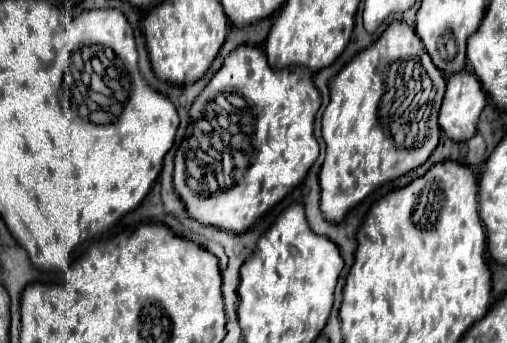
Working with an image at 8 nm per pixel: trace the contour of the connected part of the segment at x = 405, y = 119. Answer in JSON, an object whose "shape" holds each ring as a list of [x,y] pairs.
{"shape":[[[391,22],[383,36],[369,48],[361,50],[329,84],[331,102],[323,112],[323,140],[327,144],[325,162],[319,172],[321,182],[321,212],[329,222],[343,222],[367,194],[377,186],[391,182],[419,168],[437,148],[441,128],[437,122],[445,94],[445,78],[431,62],[423,42],[413,26]]]}

